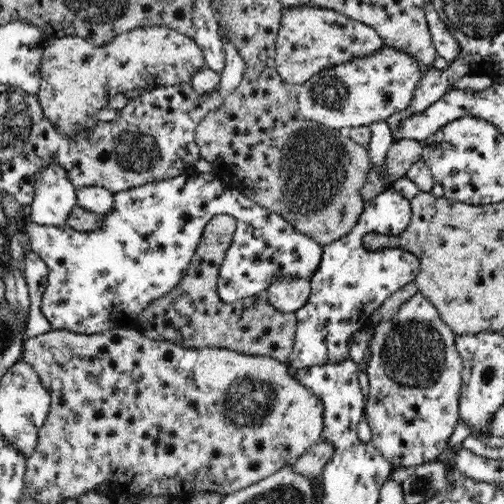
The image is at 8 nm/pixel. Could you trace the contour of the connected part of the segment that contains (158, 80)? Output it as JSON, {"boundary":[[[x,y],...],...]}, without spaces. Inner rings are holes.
{"boundary":[[[155,27],[136,29],[120,36],[115,36],[109,44],[94,46],[89,40],[80,37],[60,37],[50,40],[42,60],[40,88],[36,94],[44,118],[52,122],[52,127],[67,140],[76,140],[76,134],[88,132],[99,126],[97,115],[108,108],[108,104],[116,94],[130,92],[136,88],[144,88],[148,84],[157,84],[157,87],[178,83],[190,83],[194,71],[205,66],[202,50],[194,39],[180,34],[172,29]]]}

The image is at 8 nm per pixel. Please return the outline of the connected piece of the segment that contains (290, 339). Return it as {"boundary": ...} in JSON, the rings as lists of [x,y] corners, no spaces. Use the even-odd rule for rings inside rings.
{"boundary":[[[216,214],[211,218],[202,228],[186,276],[168,296],[154,300],[137,316],[133,327],[149,339],[170,341],[184,348],[225,348],[239,353],[269,356],[288,365],[295,343],[297,316],[276,310],[266,300],[263,292],[232,303],[222,301],[217,293],[216,282],[220,266],[231,245],[236,227],[236,219],[230,214]],[[180,296],[191,298],[193,311],[189,315],[180,315],[174,308],[174,302]]]}

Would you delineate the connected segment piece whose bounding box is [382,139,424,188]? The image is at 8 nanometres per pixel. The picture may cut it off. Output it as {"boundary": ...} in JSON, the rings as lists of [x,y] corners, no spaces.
{"boundary":[[[400,139],[388,150],[386,158],[386,176],[382,178],[387,187],[400,177],[404,177],[408,168],[422,159],[424,150],[423,141],[416,139]]]}

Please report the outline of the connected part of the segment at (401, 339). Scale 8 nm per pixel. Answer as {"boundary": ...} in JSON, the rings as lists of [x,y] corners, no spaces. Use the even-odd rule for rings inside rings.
{"boundary":[[[420,291],[403,303],[394,316],[373,326],[367,345],[370,355],[365,370],[369,390],[363,417],[371,428],[372,443],[395,469],[402,466],[414,468],[442,458],[446,452],[449,436],[459,423],[463,360],[456,347],[456,335],[442,320],[436,305]]]}

